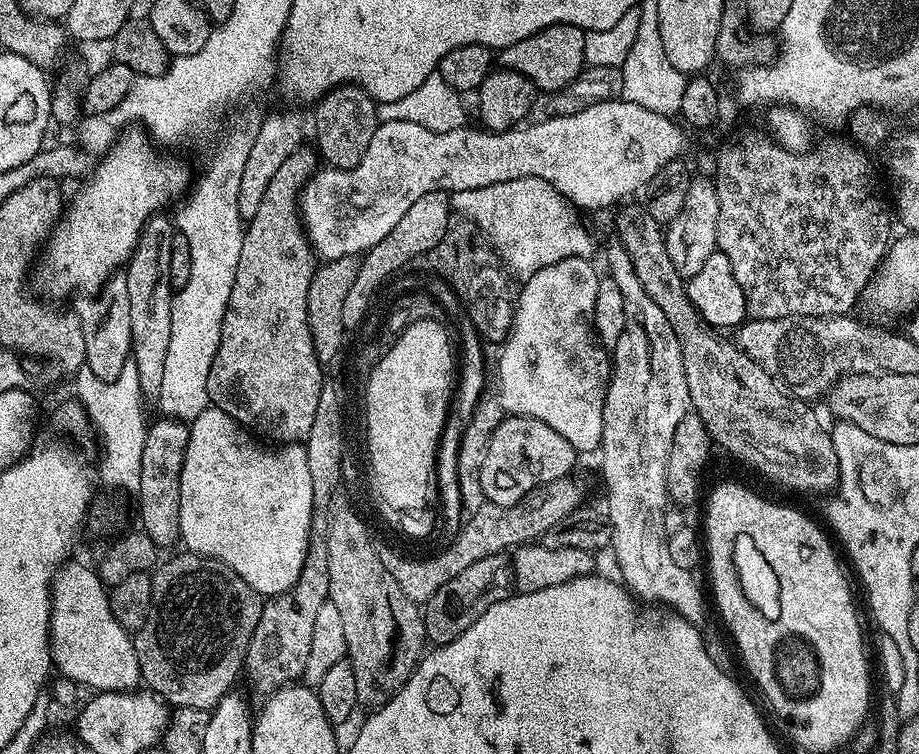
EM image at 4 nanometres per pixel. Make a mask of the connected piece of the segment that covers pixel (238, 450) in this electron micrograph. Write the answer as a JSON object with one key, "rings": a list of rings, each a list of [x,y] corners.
{"rings":[[[210,406],[206,410],[202,410],[202,414],[198,414],[198,418],[190,421],[186,458],[180,479],[180,509],[178,510],[180,540],[187,551],[194,552],[198,556],[208,556],[212,560],[217,560],[219,564],[225,564],[230,570],[234,570],[234,574],[241,576],[260,597],[271,598],[290,590],[302,574],[302,566],[306,562],[306,554],[308,553],[308,539],[312,533],[314,490],[310,486],[310,462],[306,462],[306,450],[303,443],[297,442],[263,448],[262,445],[255,444],[251,438],[253,439],[241,425],[237,424],[234,418],[230,418],[220,408]]]}

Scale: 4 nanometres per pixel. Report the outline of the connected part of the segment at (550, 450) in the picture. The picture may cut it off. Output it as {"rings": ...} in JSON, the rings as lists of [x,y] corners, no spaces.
{"rings":[[[505,415],[490,438],[480,467],[485,501],[497,504],[499,508],[516,504],[536,488],[568,476],[576,460],[578,454],[572,449],[570,442],[566,442],[566,438],[558,434],[558,430],[550,430],[546,422],[529,416]]]}

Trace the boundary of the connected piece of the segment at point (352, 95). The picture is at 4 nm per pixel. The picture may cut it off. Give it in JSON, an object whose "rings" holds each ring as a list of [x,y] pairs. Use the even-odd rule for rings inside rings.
{"rings":[[[341,84],[315,101],[315,108],[317,144],[315,147],[323,163],[334,168],[358,166],[362,154],[366,154],[366,146],[370,146],[370,138],[378,123],[377,101],[354,84]]]}

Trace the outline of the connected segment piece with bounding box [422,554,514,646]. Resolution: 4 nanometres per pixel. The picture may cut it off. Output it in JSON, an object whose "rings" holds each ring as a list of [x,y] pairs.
{"rings":[[[507,555],[482,558],[482,562],[466,566],[462,574],[450,578],[450,582],[446,582],[446,586],[439,588],[423,605],[425,637],[436,646],[454,642],[454,638],[470,630],[470,626],[474,626],[474,622],[494,606],[494,602],[507,600],[513,588],[514,568]]]}

